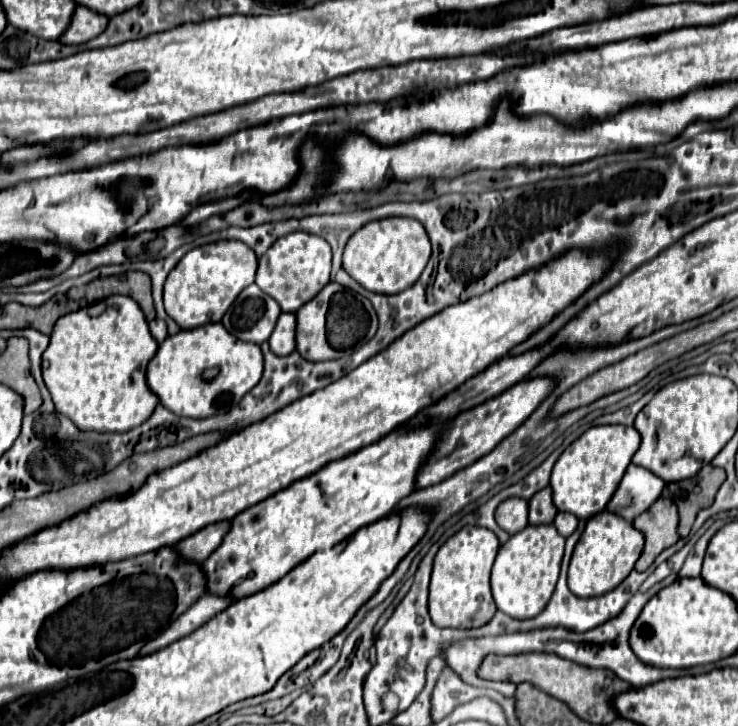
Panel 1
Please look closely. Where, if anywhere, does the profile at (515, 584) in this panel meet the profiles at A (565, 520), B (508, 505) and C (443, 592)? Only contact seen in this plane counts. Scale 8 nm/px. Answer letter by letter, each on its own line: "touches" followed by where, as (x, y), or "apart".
A: touches (558, 531)
B: touches (519, 530)
C: touches (489, 579)

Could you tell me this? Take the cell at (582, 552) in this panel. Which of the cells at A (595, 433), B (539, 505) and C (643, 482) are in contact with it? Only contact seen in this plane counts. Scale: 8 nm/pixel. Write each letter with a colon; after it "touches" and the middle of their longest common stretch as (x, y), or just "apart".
A: touches (596, 514)
B: apart
C: touches (619, 515)

